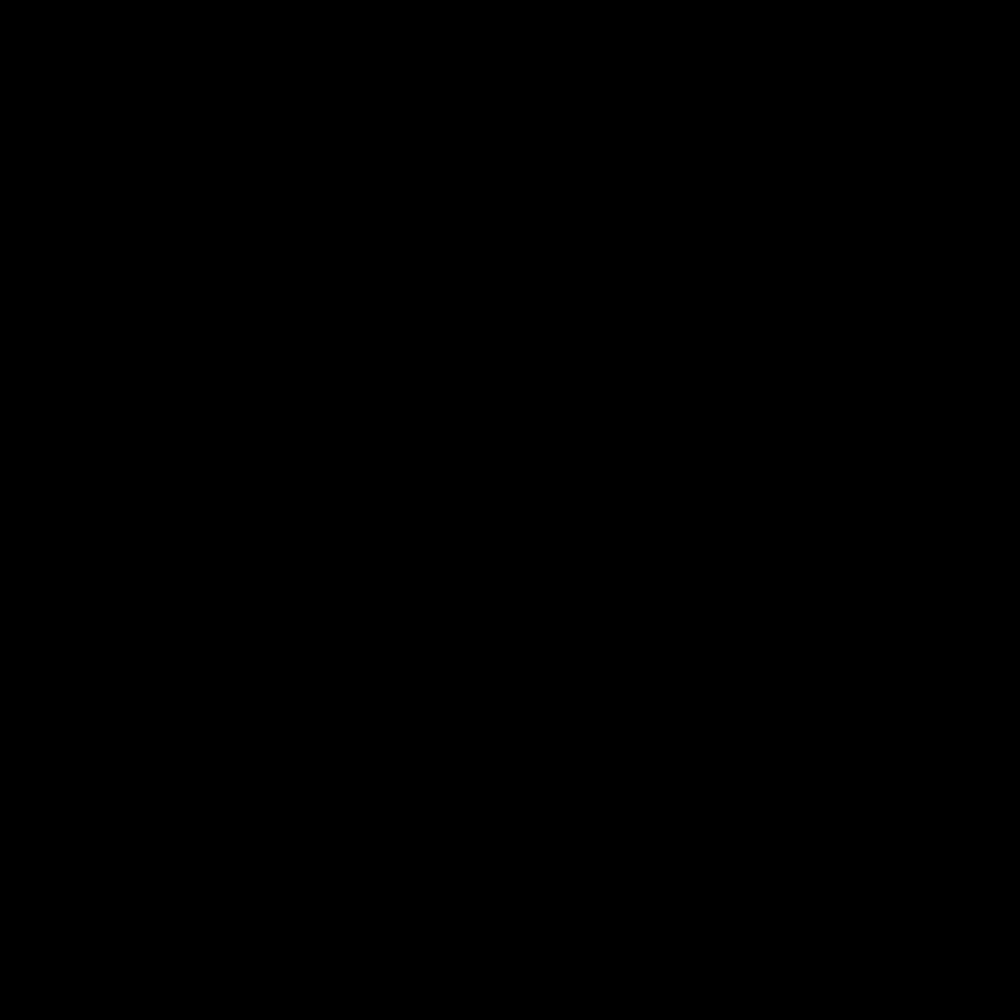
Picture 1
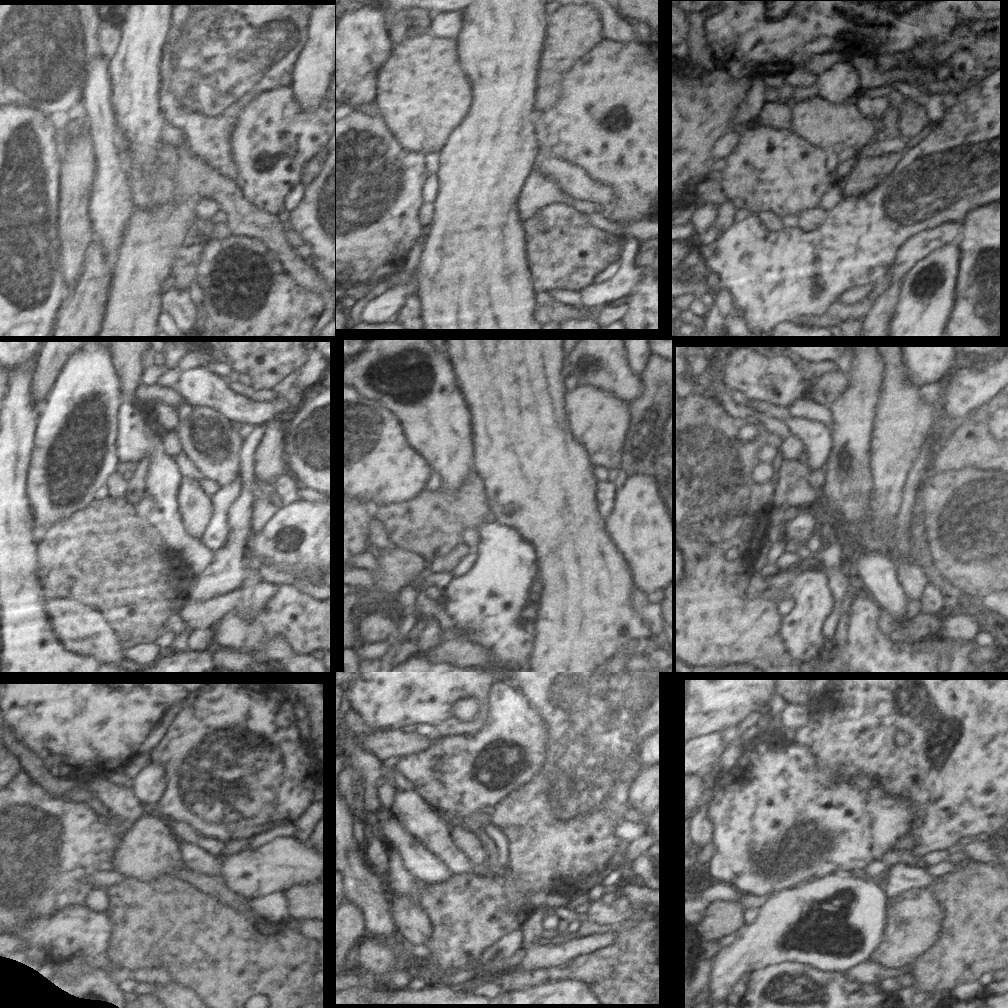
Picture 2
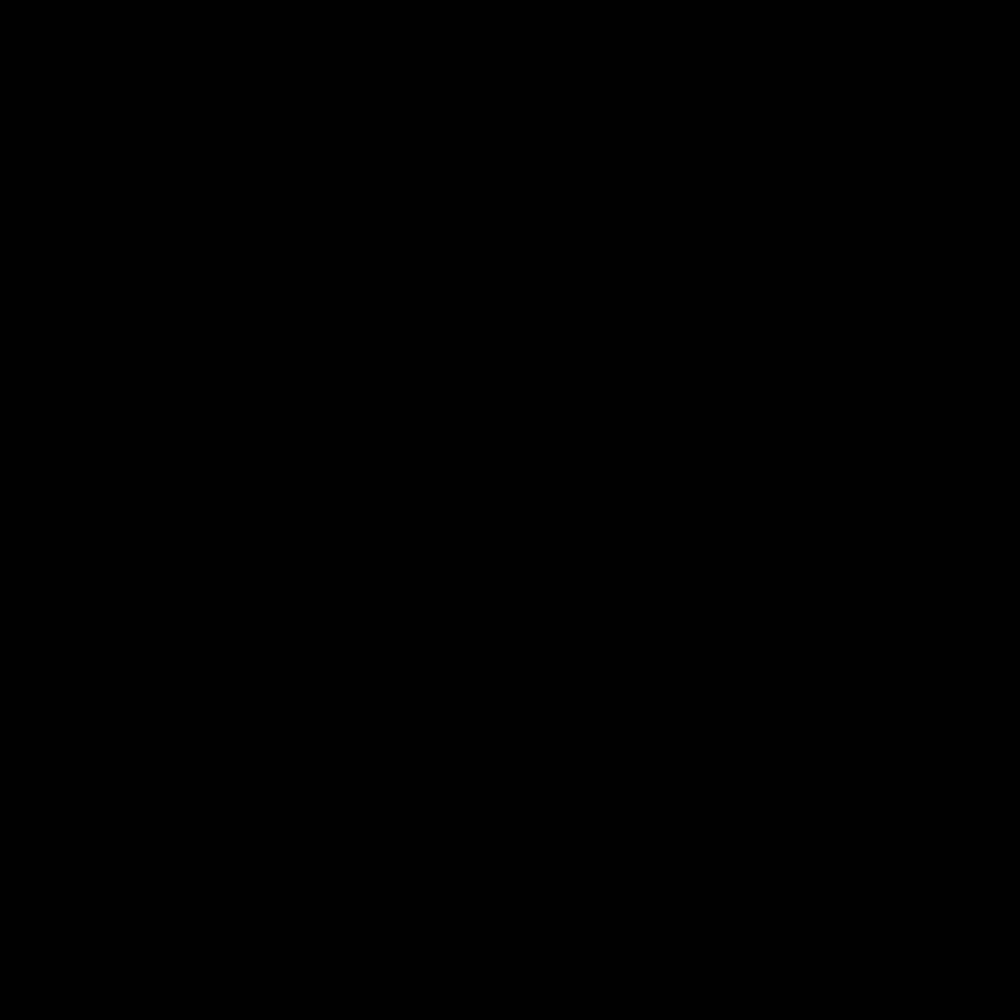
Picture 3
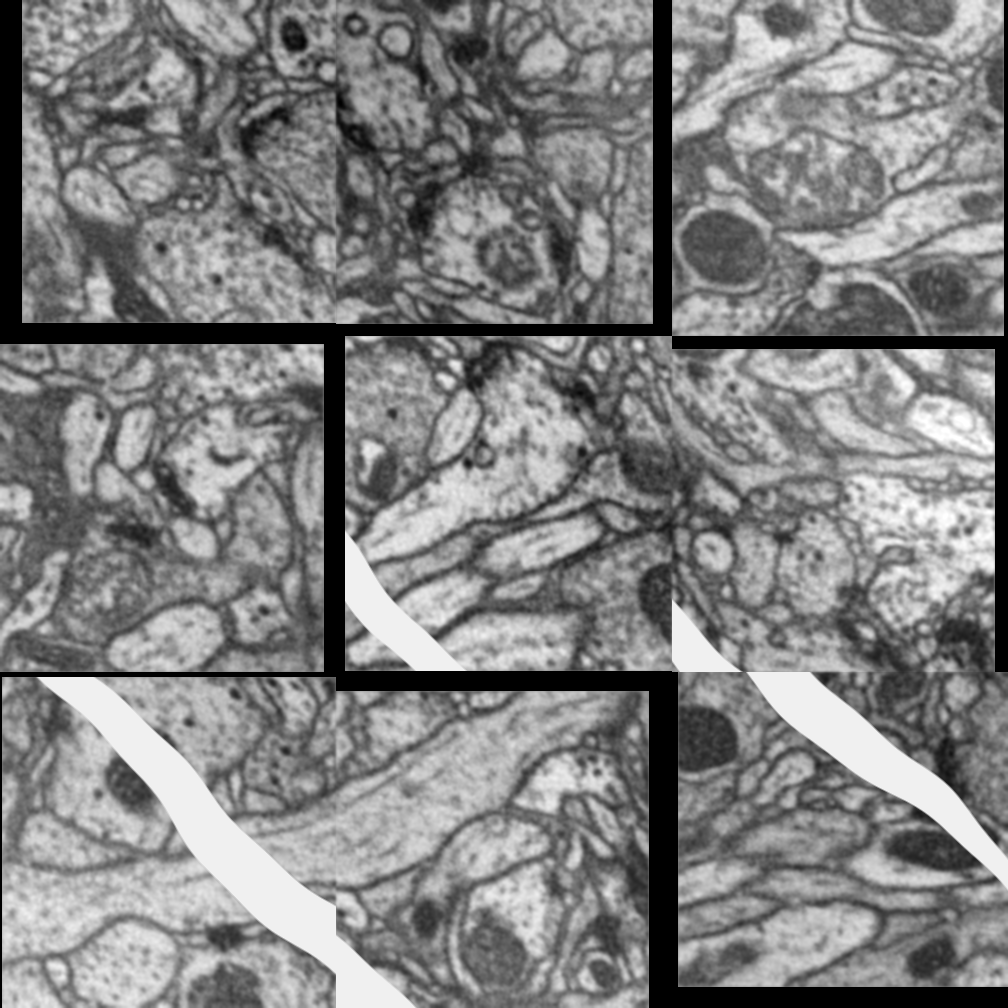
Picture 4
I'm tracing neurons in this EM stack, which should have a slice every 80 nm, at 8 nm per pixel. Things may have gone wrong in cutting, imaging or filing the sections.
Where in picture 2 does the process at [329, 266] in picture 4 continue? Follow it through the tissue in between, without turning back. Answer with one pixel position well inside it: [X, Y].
[536, 955]

